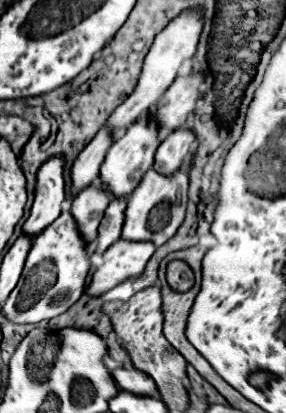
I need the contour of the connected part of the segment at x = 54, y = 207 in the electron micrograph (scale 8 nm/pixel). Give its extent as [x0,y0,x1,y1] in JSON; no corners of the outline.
[24,157,64,239]

